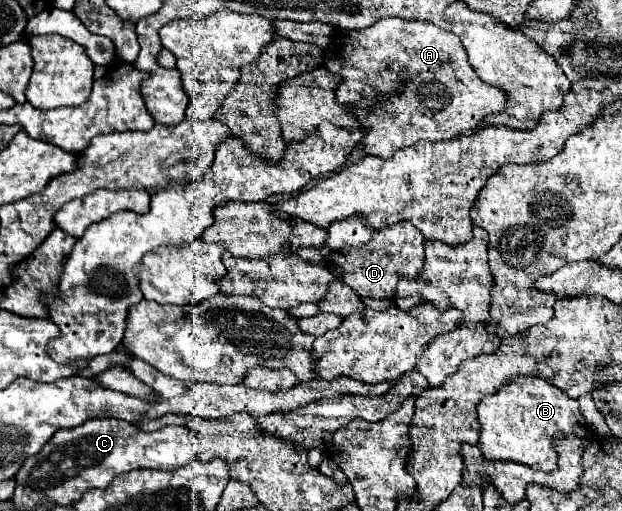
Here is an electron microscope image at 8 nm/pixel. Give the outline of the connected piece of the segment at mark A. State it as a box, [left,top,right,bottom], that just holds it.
[325,18,507,158]

